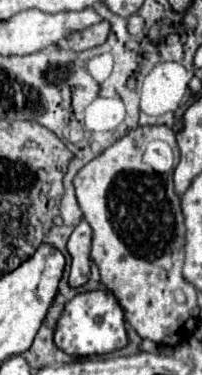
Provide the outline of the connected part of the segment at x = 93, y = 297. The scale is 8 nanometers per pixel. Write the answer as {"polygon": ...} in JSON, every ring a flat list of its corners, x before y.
{"polygon":[[97,289,77,293,63,309,57,327,55,327,55,345,73,357,89,357,103,355,115,349,123,349,129,345,127,329,125,329,125,311,115,299,111,291]]}

